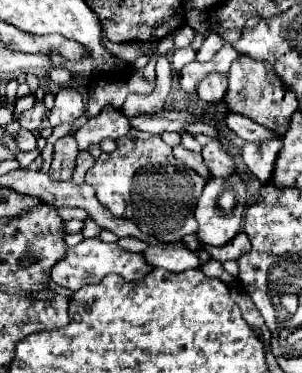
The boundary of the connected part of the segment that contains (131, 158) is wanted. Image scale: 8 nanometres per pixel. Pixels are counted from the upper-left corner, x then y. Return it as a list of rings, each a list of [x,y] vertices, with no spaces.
[[[131,129],[117,141],[113,153],[101,153],[87,171],[85,183],[95,187],[97,199],[123,219],[131,219],[145,235],[157,237],[161,243],[179,241],[197,231],[195,203],[203,191],[203,177],[191,169],[171,171],[167,161],[175,161],[171,147],[159,135]]]

